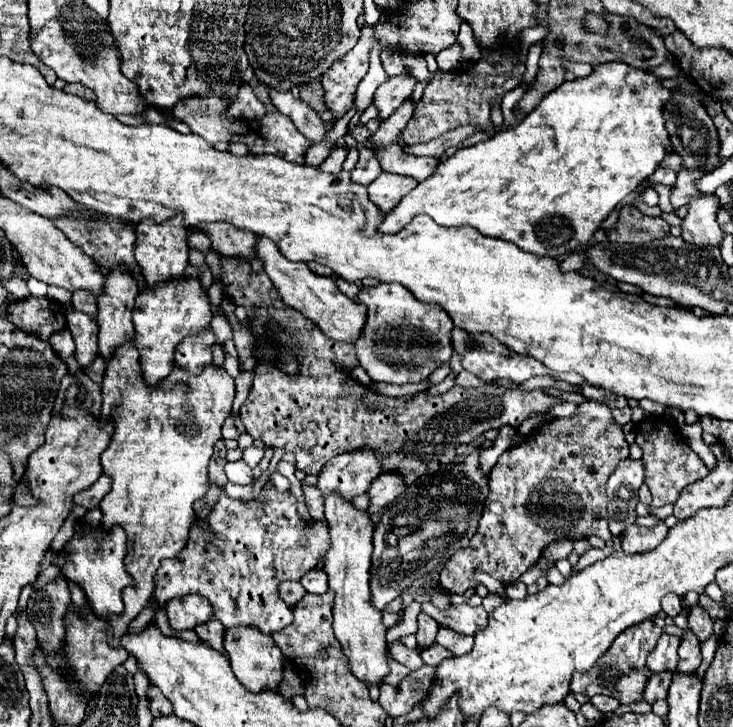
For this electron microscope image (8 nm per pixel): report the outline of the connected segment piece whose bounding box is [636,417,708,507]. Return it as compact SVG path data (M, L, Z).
M664 417L644 419L636 431L636 443L644 451L642 461L646 467L646 485L650 487L652 493L652 507L674 503L686 485L704 479L708 475L708 467L704 465L704 461L690 449L684 437L678 431L674 431L674 427Z

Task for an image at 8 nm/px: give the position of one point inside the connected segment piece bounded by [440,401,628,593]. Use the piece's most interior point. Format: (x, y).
(551, 486)

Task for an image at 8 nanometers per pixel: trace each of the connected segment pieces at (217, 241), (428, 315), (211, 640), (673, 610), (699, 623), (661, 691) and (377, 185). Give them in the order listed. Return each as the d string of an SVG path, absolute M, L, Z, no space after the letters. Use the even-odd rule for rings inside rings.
M216 223L216 225L190 225L188 229L200 229L202 233L208 233L212 247L220 251L224 257L246 257L254 259L254 243L256 235L248 233L248 229L232 229L232 225Z
M378 285L378 287L362 287L360 293L356 295L356 303L364 303L368 305L368 319L366 319L366 327L364 327L364 337L360 337L360 341L356 341L356 357L362 369L366 369L366 373L370 375L370 379L376 382L386 383L420 383L431 374L428 367L417 367L398 369L396 365L390 365L384 357L392 357L394 355L394 337L380 337L382 333L386 333L388 329L400 329L400 335L404 331L404 337L400 337L400 345L402 347L418 347L418 357L392 357L392 361L408 361L408 365L436 365L442 367L450 357L452 357L452 339L450 333L454 329L454 323L450 321L448 313L444 313L444 309L440 309L438 305L424 305L420 301L416 301L416 297L412 297L412 293L408 293L408 289L404 289L402 285Z
M216 617L208 619L204 625L196 625L194 629L198 633L198 637L202 641L206 641L210 647L214 647L216 651L224 653L224 647L222 647L222 639L224 639L224 627L220 625L220 621Z
M668 593L666 597L664 597L664 601L662 601L662 611L668 615L668 617L676 617L680 611L682 611L682 605L680 605L680 597L678 595L674 595L674 593Z
M694 605L688 615L688 627L696 633L696 637L700 641L706 641L712 635L712 619L710 619L708 611L702 609L700 605Z
M660 673L660 675L652 675L648 679L648 685L644 687L644 701L648 705L652 705L658 699L666 699L668 695L668 685L672 681L672 673Z
M382 173L368 185L368 197L382 213L390 213L400 203L400 199L414 189L414 185L416 181L412 177Z

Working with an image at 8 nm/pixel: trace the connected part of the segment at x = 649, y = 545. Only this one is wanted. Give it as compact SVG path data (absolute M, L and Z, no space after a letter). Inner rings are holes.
M658 521L658 525L652 527L652 529L630 525L622 533L624 535L622 537L622 549L626 553L646 553L646 551L652 551L654 547L658 547L662 543L666 533L668 533L668 527L666 527L664 521Z

